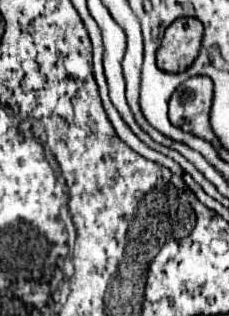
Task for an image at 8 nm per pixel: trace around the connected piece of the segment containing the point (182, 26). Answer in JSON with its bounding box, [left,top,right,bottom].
[157,17,203,73]

